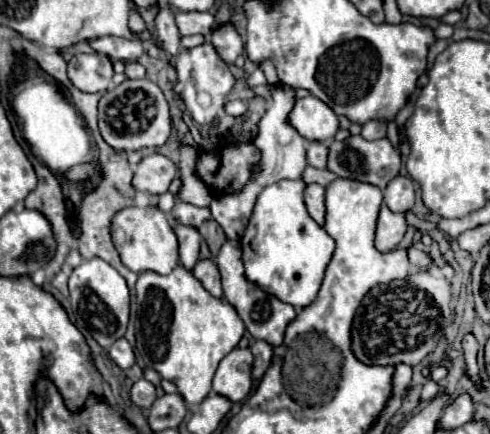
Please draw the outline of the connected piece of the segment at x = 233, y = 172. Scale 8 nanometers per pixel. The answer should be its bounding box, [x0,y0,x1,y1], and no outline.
[196,131,260,195]

